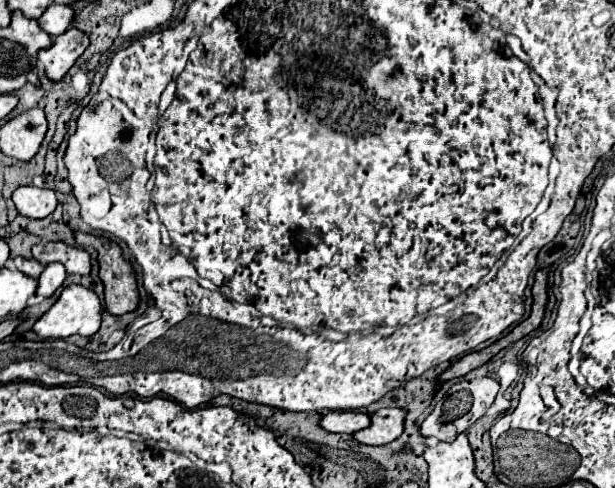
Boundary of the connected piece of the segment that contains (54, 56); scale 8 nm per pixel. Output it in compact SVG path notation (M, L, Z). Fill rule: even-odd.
M68 28L64 34L56 36L50 48L38 52L38 60L44 64L46 76L54 82L62 80L88 44L88 36L78 28Z

